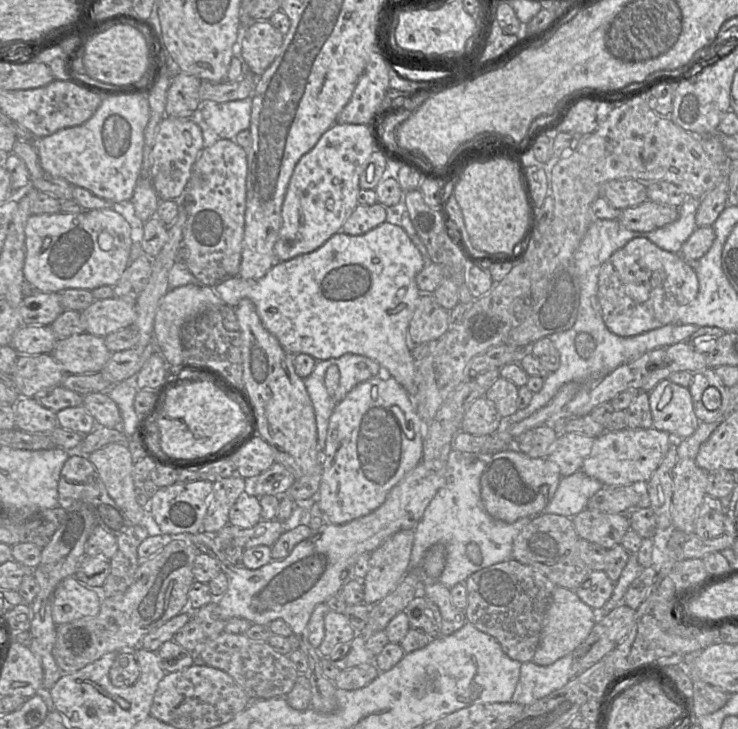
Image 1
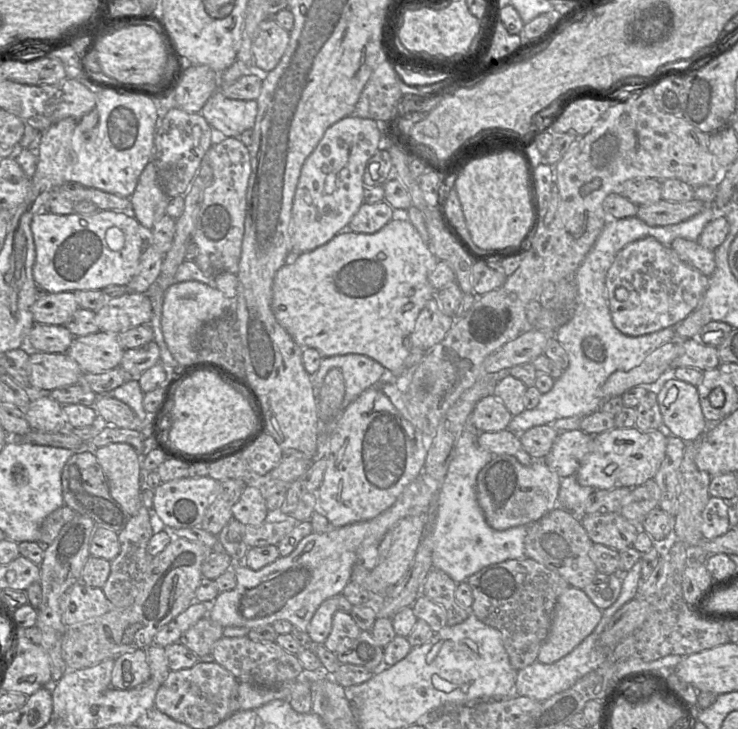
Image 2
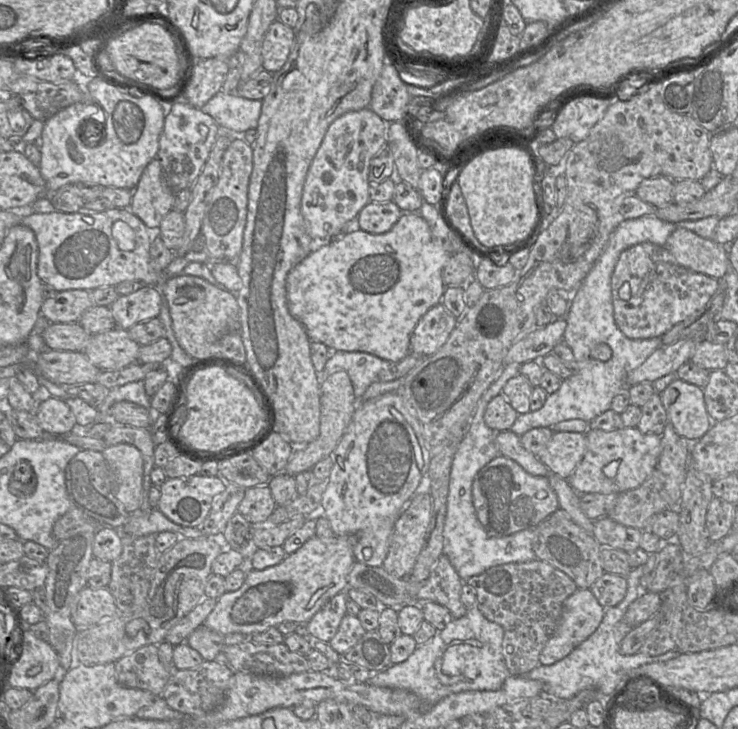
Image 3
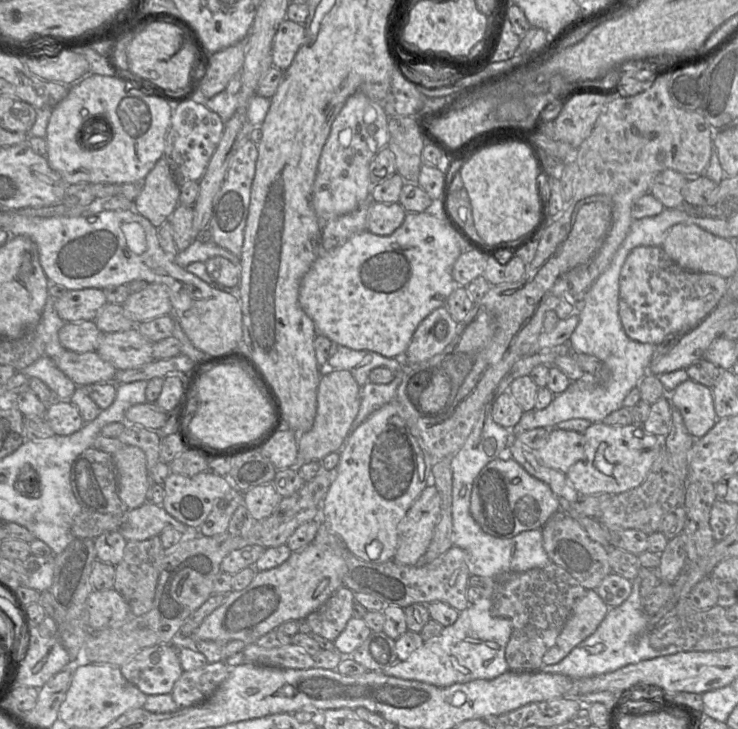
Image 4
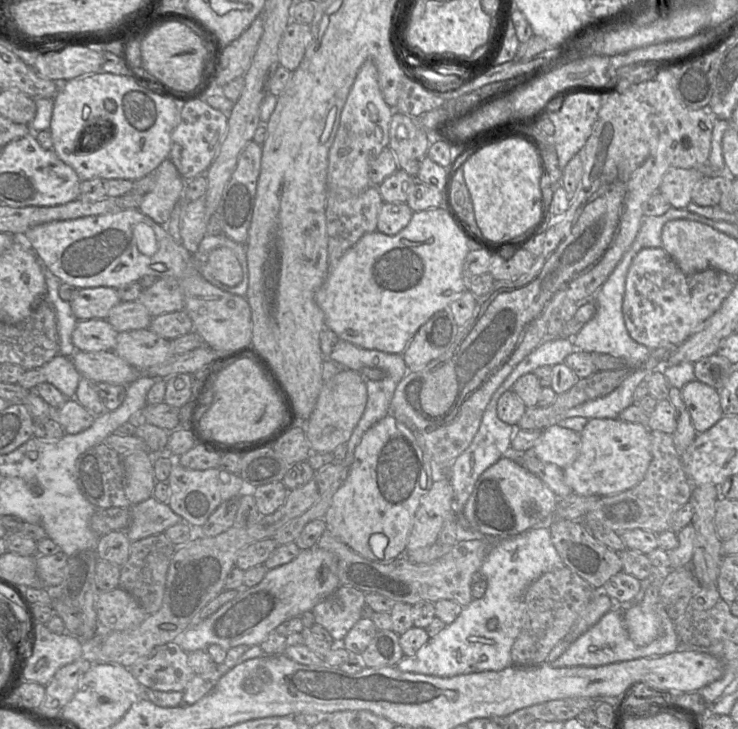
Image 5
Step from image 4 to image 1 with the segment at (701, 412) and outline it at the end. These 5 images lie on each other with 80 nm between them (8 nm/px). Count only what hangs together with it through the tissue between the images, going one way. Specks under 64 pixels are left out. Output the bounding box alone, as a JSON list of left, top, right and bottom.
[648,379,700,440]

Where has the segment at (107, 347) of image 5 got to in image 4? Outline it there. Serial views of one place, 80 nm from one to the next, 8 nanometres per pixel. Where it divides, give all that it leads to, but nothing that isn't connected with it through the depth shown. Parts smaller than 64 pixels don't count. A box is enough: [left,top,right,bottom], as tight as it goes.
[58,321,102,353]

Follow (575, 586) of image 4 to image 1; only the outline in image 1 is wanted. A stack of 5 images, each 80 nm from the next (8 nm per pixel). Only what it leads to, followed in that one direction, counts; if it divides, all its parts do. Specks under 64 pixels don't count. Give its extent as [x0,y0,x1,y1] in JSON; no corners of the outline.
[467,558,557,663]

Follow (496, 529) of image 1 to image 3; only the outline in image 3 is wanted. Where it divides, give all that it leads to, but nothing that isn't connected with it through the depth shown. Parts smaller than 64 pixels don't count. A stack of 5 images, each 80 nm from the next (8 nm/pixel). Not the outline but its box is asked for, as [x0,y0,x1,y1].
[443,363,537,582]

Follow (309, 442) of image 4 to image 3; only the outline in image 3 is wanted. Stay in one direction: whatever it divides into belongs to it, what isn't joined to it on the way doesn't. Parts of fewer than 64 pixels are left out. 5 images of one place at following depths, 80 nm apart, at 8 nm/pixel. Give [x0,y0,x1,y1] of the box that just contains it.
[283,371,357,476]

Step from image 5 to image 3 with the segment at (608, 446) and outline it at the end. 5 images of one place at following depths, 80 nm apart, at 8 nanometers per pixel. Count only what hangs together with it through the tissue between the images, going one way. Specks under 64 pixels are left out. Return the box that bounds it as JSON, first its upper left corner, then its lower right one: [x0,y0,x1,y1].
[568,427,662,494]

